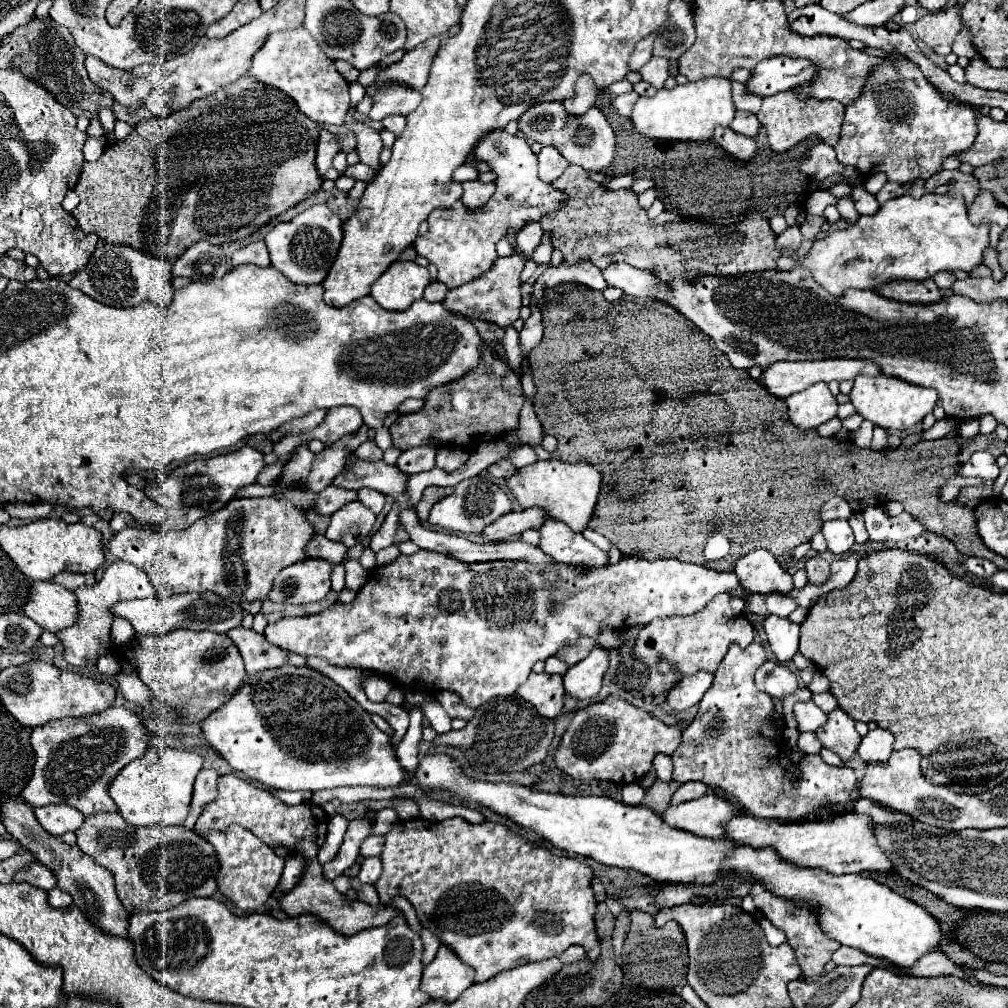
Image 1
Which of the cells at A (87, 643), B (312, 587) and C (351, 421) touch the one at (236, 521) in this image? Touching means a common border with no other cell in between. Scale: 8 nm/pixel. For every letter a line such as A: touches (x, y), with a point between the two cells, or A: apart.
A: touches (143, 572)
B: touches (281, 570)
C: apart

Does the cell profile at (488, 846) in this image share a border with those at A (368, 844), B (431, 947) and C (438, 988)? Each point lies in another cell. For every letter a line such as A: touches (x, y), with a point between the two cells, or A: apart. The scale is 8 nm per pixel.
A: touches (383, 846)
B: touches (433, 934)
C: touches (461, 960)

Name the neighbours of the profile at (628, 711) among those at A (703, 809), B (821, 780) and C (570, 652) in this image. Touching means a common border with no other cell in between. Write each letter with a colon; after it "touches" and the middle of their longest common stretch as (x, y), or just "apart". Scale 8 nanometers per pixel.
A: apart
B: touches (679, 744)
C: apart

